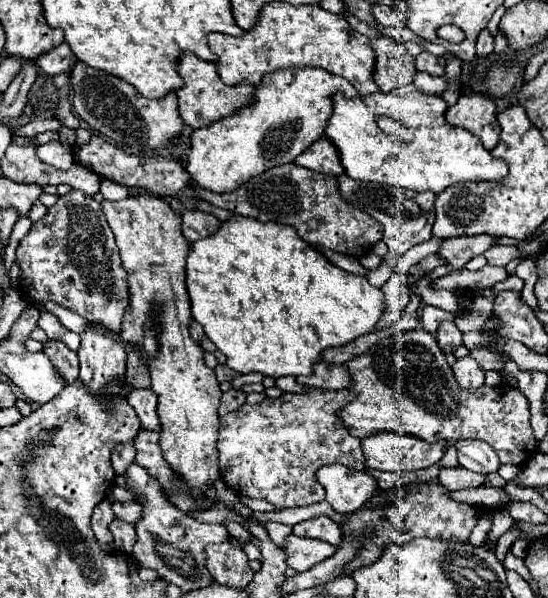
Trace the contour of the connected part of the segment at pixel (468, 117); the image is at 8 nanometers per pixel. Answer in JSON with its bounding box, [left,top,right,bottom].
[446,93,500,151]

